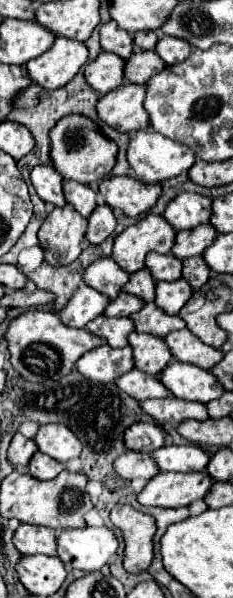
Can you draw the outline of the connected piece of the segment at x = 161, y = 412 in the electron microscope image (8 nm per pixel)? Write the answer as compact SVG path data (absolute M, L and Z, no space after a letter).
M167 396L161 400L143 400L141 410L153 416L157 422L173 422L179 424L183 420L207 420L207 410L203 404L193 404L185 400L177 400L175 396Z

